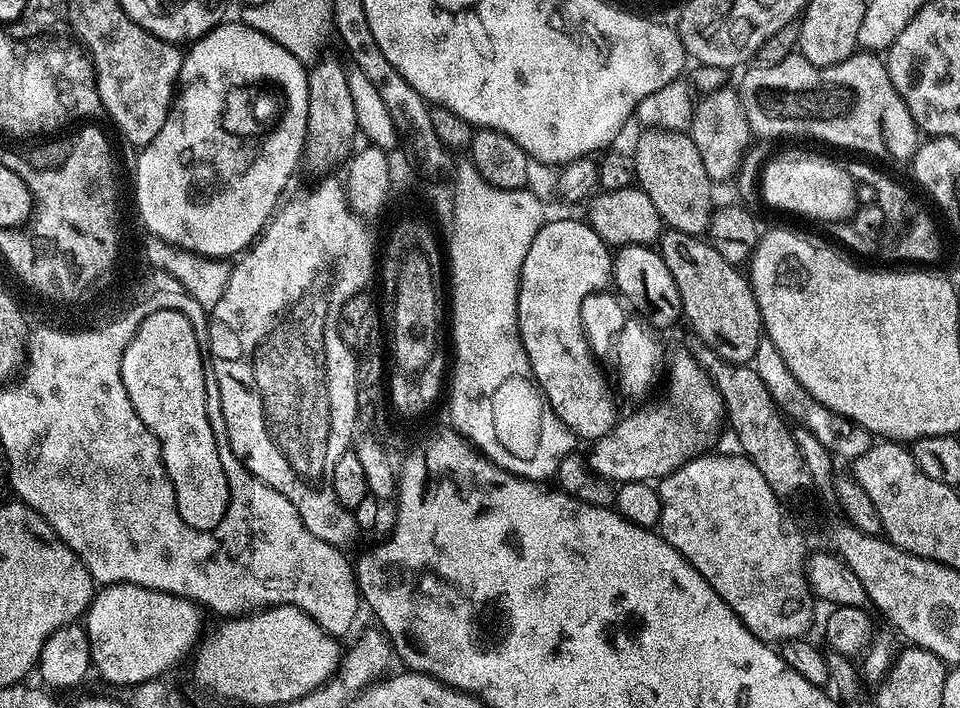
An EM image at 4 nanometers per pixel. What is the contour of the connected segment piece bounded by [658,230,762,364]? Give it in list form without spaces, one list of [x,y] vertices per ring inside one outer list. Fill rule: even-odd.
[[[665,231],[658,241],[658,251],[666,262],[670,274],[674,274],[674,282],[678,286],[678,294],[682,298],[684,307],[682,316],[692,327],[691,331],[710,350],[714,350],[718,355],[728,360],[732,364],[748,364],[756,356],[756,351],[762,339],[762,325],[760,322],[760,311],[758,302],[752,293],[752,286],[747,275],[739,267],[732,265],[719,253],[715,243],[707,239],[691,236],[685,232]]]

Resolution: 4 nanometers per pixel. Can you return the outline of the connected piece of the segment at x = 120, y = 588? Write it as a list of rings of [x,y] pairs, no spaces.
[[[109,584],[107,586],[101,587],[99,591],[93,595],[92,603],[88,605],[88,611],[82,620],[82,627],[88,631],[88,641],[90,642],[90,654],[92,655],[92,668],[94,669],[95,675],[96,672],[101,676],[102,679],[105,680],[108,684],[130,684],[129,686],[137,686],[139,684],[144,684],[148,681],[155,681],[157,678],[163,677],[163,672],[168,672],[172,667],[175,666],[176,663],[179,662],[180,659],[183,658],[184,655],[187,657],[189,653],[193,651],[193,648],[196,646],[198,639],[201,637],[202,628],[200,632],[200,615],[202,615],[201,609],[197,607],[197,605],[193,604],[190,600],[184,600],[180,596],[175,596],[174,594],[170,594],[169,592],[159,592],[158,590],[150,590],[149,588],[143,588],[142,586],[138,586],[137,584]]]

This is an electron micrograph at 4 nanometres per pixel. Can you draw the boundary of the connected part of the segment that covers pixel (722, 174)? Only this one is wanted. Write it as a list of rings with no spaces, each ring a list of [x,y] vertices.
[[[720,86],[705,95],[700,100],[701,104],[699,101],[695,105],[692,114],[690,135],[694,146],[698,146],[698,154],[702,154],[706,174],[713,182],[728,179],[731,181],[737,175],[741,160],[754,136],[740,101],[739,91],[735,87],[730,87]]]

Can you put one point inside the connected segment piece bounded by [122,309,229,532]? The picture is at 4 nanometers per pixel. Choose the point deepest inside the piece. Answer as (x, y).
(163, 372)

